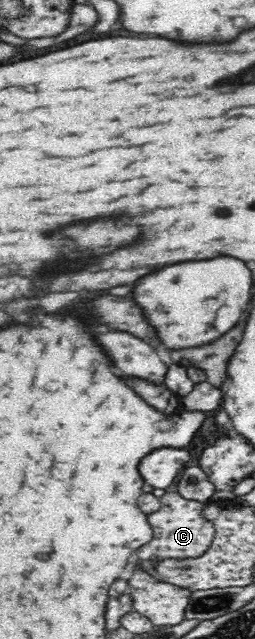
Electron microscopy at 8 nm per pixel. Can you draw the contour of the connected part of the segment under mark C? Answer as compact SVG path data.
M165 492L159 497L159 501L161 509L148 515L152 529L151 541L141 549L137 549L137 557L161 561L165 557L183 559L183 557L199 557L201 553L205 553L205 549L209 549L213 541L213 523L201 517L203 502L185 499L177 492Z

